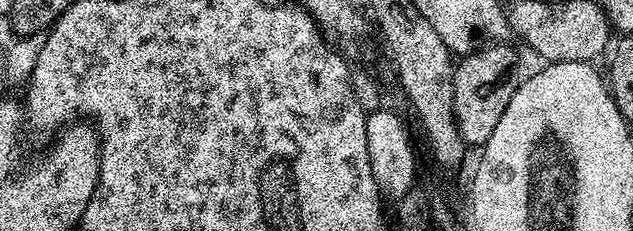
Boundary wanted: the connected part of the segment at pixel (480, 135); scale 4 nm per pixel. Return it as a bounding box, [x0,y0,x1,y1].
[454,44,518,148]

